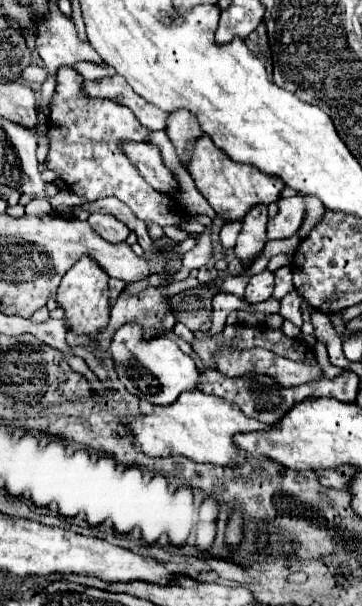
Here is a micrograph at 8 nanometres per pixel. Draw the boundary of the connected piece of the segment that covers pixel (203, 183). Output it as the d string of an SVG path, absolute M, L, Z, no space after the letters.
M203 135L195 145L193 151L187 157L189 173L201 191L201 195L209 201L209 205L215 209L215 213L225 221L225 223L235 223L243 221L243 217L257 205L271 205L281 199L281 189L285 183L279 177L265 175L253 165L241 165L231 161L221 149L213 145L213 141Z

